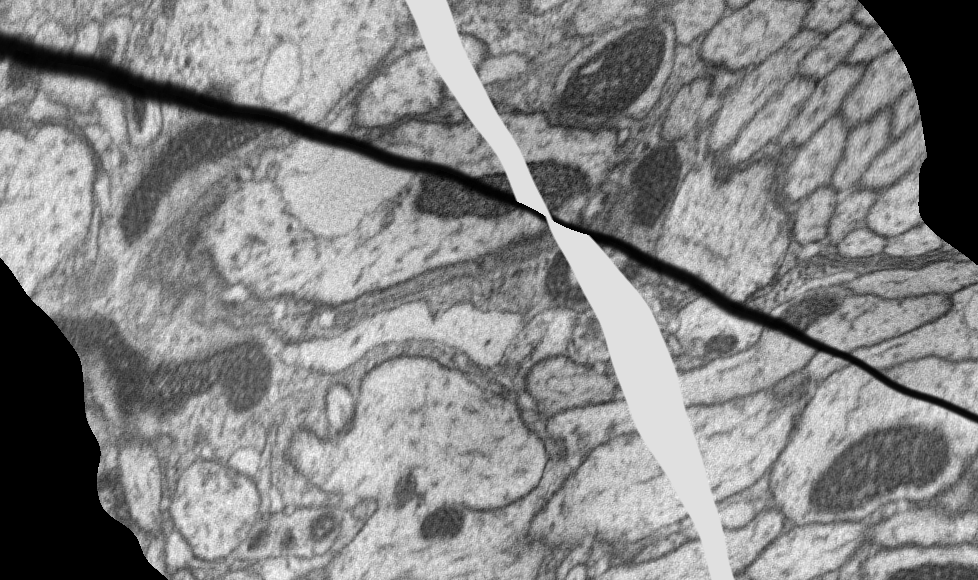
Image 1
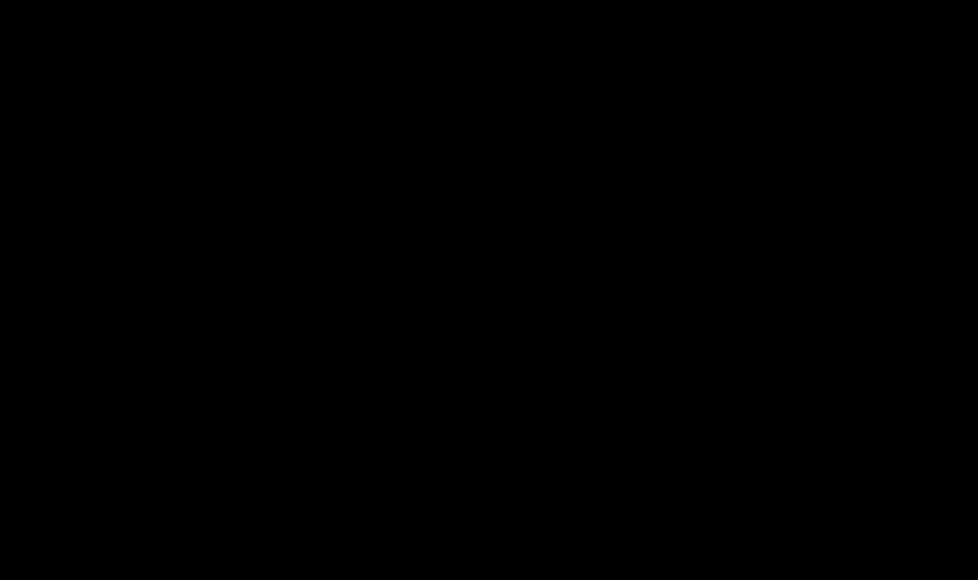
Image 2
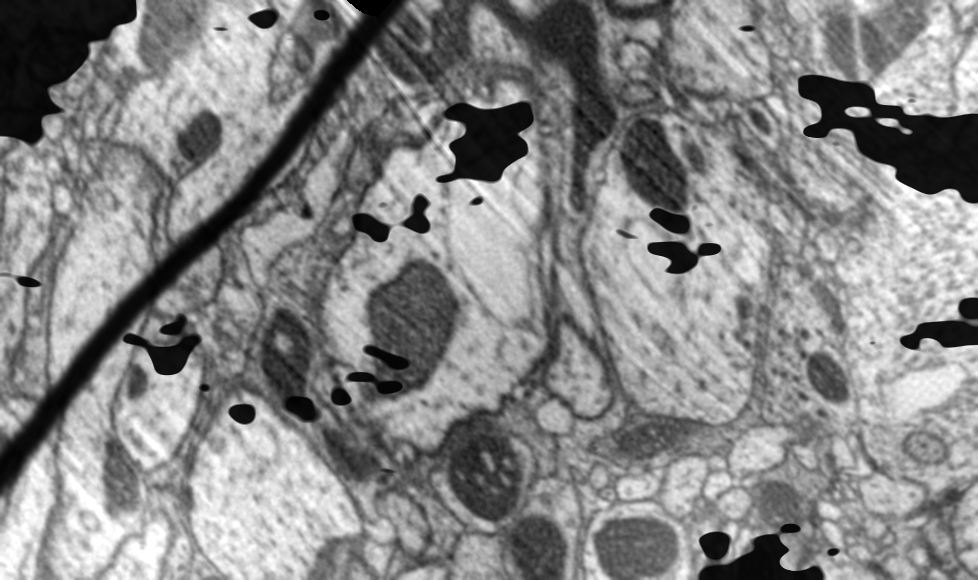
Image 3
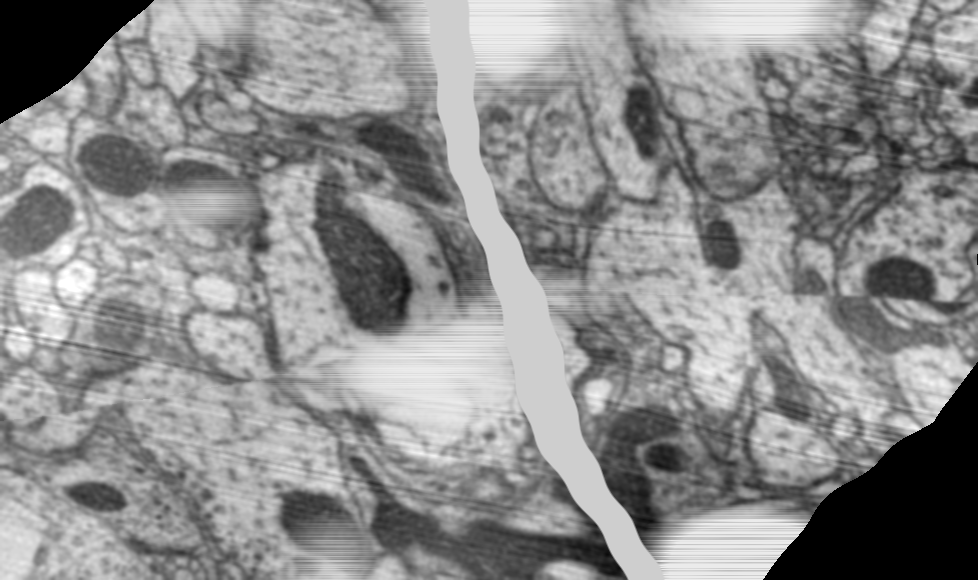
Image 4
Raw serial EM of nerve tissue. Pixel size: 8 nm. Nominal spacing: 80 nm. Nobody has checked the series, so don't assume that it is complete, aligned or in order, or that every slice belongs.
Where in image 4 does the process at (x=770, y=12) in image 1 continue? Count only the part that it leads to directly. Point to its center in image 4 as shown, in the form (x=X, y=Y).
(x=175, y=43)

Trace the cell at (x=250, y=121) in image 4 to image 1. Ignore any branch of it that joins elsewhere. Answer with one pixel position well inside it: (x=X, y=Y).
(x=684, y=109)

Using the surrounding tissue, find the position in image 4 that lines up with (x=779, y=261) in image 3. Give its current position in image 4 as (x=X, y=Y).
(x=202, y=544)

